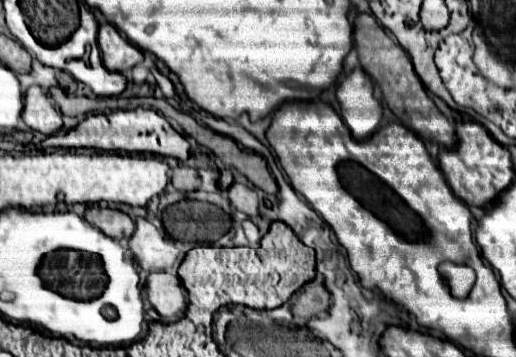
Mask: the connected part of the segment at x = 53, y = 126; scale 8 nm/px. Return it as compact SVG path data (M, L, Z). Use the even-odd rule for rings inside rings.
M27 88L23 94L23 122L43 134L55 134L63 126L61 114L55 110L55 106L47 98L35 98L33 88ZM47 108L47 110L45 110Z

